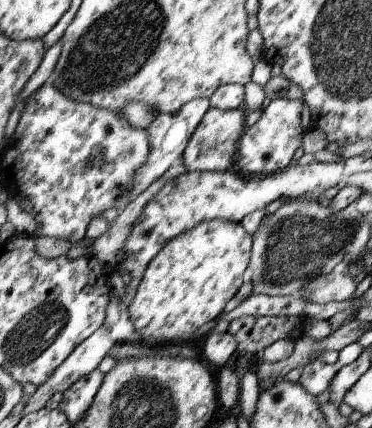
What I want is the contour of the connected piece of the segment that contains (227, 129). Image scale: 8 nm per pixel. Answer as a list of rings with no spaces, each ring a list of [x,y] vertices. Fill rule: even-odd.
[[[220,108],[208,109],[194,134],[190,137],[183,152],[186,171],[230,171],[235,170],[236,152],[238,152],[238,140],[247,127],[246,116],[248,112],[243,108],[220,110]]]

